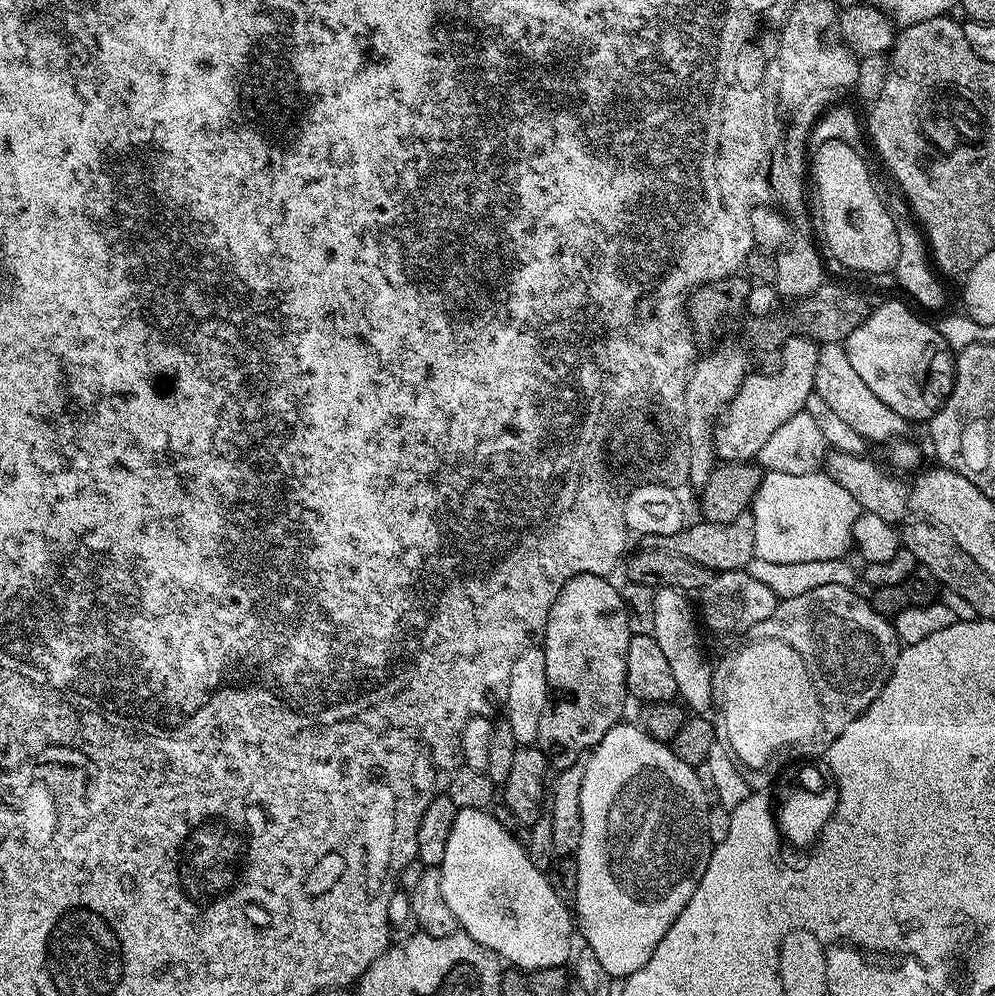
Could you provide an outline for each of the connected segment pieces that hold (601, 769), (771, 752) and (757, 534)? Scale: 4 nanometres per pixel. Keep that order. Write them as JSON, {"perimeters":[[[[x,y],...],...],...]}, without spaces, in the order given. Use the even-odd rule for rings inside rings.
{"perimeters":[[[[627,722],[615,724],[604,735],[602,742],[591,749],[586,759],[586,778],[582,778],[582,842],[574,857],[578,866],[578,890],[574,901],[574,916],[578,921],[578,932],[579,935],[580,932],[584,935],[583,943],[590,950],[594,950],[606,974],[610,974],[613,978],[626,978],[642,970],[642,966],[650,962],[650,954],[658,950],[658,942],[666,938],[666,930],[674,926],[674,918],[678,918],[678,914],[686,910],[686,902],[694,898],[694,890],[698,890],[698,882],[702,882],[702,874],[706,874],[706,866],[710,862],[714,847],[707,833],[710,797],[702,790],[695,767],[682,762],[682,758],[675,756],[668,744],[650,738],[643,728],[635,723],[632,724]]],[[[831,584],[830,586],[818,586],[806,594],[798,594],[798,598],[780,600],[774,614],[770,614],[770,618],[766,618],[766,622],[758,622],[758,626],[749,630],[737,643],[740,644],[737,648],[720,665],[716,664],[712,668],[713,698],[710,712],[714,717],[716,738],[719,744],[726,746],[730,758],[734,760],[734,766],[738,766],[742,778],[746,778],[749,789],[768,790],[764,788],[770,787],[772,783],[774,783],[773,785],[777,783],[776,775],[779,774],[780,768],[786,767],[791,760],[804,762],[828,752],[834,738],[838,738],[838,734],[842,734],[842,730],[846,730],[846,726],[850,726],[850,722],[854,722],[854,718],[858,718],[868,709],[870,702],[874,702],[874,698],[878,698],[878,694],[887,684],[888,676],[892,673],[901,649],[896,638],[896,629],[889,617],[876,611],[871,603],[865,597],[863,600],[856,591],[855,587],[847,588]]],[[[765,471],[760,477],[758,494],[752,500],[750,515],[754,522],[754,556],[766,562],[826,562],[843,560],[853,547],[852,531],[861,510],[854,497],[838,486],[827,471],[810,474],[782,474]]]]}

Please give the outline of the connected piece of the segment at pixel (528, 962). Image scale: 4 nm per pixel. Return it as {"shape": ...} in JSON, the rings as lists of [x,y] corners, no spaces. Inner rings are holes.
{"shape":[[[462,808],[457,811],[454,818],[454,826],[450,826],[450,838],[446,838],[446,858],[442,858],[440,863],[440,873],[442,874],[442,894],[446,898],[446,903],[450,905],[450,910],[454,913],[457,925],[474,942],[482,942],[492,952],[500,957],[501,961],[507,962],[511,967],[521,970],[535,970],[538,968],[564,968],[573,959],[574,947],[572,948],[572,932],[574,936],[574,916],[570,911],[569,905],[558,894],[554,894],[554,886],[550,886],[545,872],[538,870],[534,862],[530,862],[527,847],[515,840],[513,833],[509,829],[503,828],[491,811],[482,808]]]}

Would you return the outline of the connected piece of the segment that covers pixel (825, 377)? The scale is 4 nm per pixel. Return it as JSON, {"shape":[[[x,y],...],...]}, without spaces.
{"shape":[[[843,343],[821,344],[819,350],[818,370],[814,370],[814,382],[816,383],[814,391],[825,400],[830,410],[834,410],[842,418],[842,422],[846,422],[846,426],[852,427],[857,434],[862,434],[866,442],[872,442],[872,440],[891,442],[903,437],[906,421],[898,414],[894,414],[894,410],[890,410],[890,406],[880,401],[872,393],[870,386],[862,382],[854,366],[850,366],[850,358],[846,354]]]}

